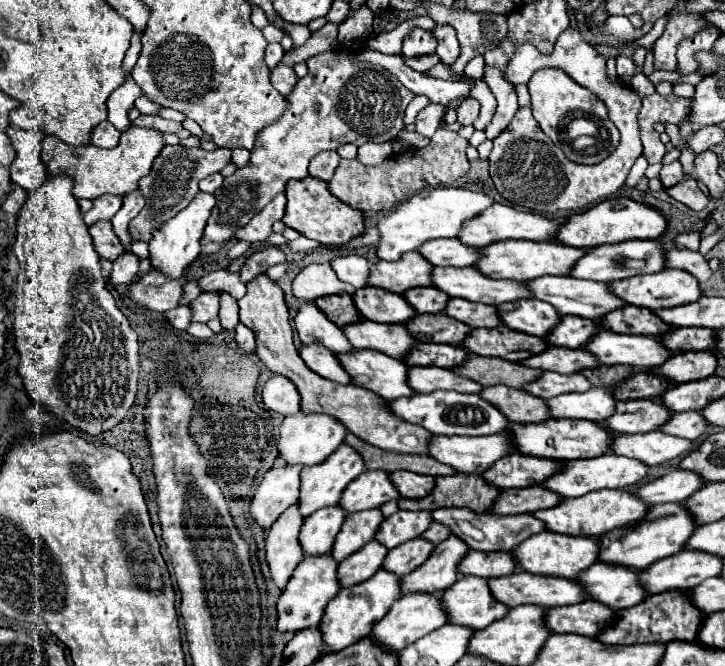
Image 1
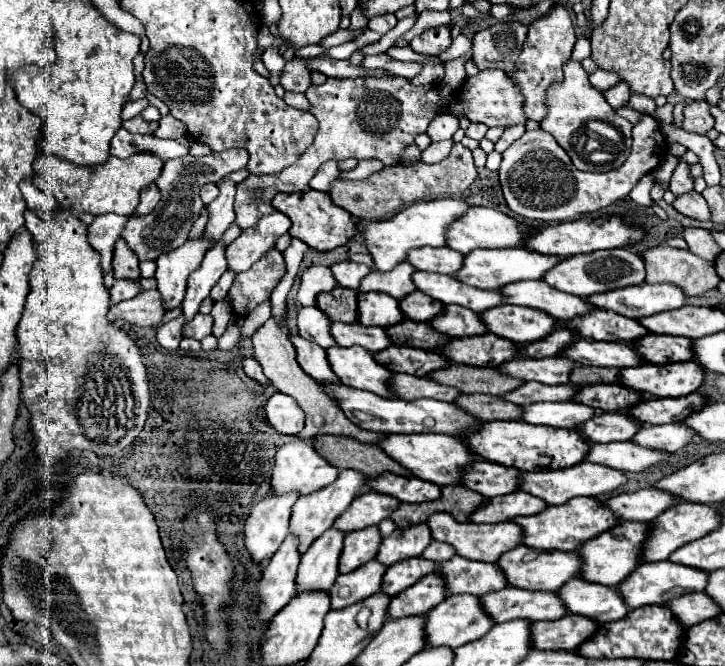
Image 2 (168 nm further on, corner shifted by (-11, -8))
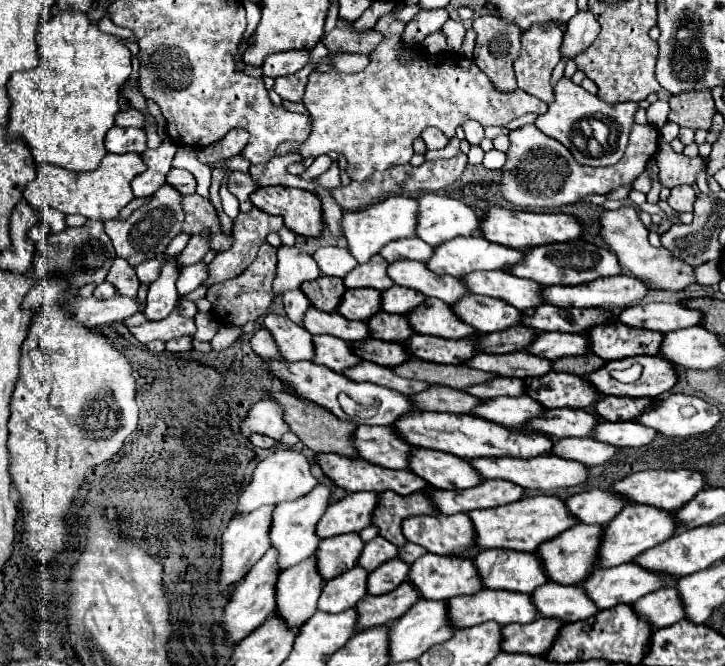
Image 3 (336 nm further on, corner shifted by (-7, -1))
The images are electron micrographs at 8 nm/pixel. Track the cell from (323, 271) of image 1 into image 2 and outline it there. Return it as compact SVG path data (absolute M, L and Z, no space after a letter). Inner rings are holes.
M310 265L300 277L300 289L296 299L300 305L316 305L316 295L336 287L336 279L332 277L328 267Z

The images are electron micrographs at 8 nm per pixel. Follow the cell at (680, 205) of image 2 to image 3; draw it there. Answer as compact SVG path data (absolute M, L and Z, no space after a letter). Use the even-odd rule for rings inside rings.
M676 186L676 188L672 188L672 192L668 196L668 204L676 212L692 212L694 200L696 200L696 192L692 186Z

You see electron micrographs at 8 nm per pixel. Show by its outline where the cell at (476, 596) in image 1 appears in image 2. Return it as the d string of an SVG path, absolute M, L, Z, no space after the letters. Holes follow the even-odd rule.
M460 595L460 597L446 597L440 605L436 605L432 611L426 613L426 625L424 625L424 637L426 647L450 647L456 649L464 643L470 643L474 639L480 639L488 629L492 627L492 619L480 609L480 599Z

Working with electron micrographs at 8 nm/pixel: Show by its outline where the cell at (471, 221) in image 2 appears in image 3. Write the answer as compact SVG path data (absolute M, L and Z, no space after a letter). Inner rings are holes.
M422 194L418 196L418 202L418 236L424 242L440 246L440 242L458 236L480 234L482 216L478 216L468 204L438 194Z

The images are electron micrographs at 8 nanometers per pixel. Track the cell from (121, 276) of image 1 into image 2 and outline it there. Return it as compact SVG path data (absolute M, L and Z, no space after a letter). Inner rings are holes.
M116 279L110 289L110 303L120 303L126 299L132 299L138 295L138 291L140 291L138 281L118 281Z

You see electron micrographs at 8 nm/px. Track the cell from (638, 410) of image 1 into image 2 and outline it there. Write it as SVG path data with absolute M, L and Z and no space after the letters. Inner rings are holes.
M602 413L580 423L576 429L590 443L612 443L632 439L640 423L632 421L628 413Z

